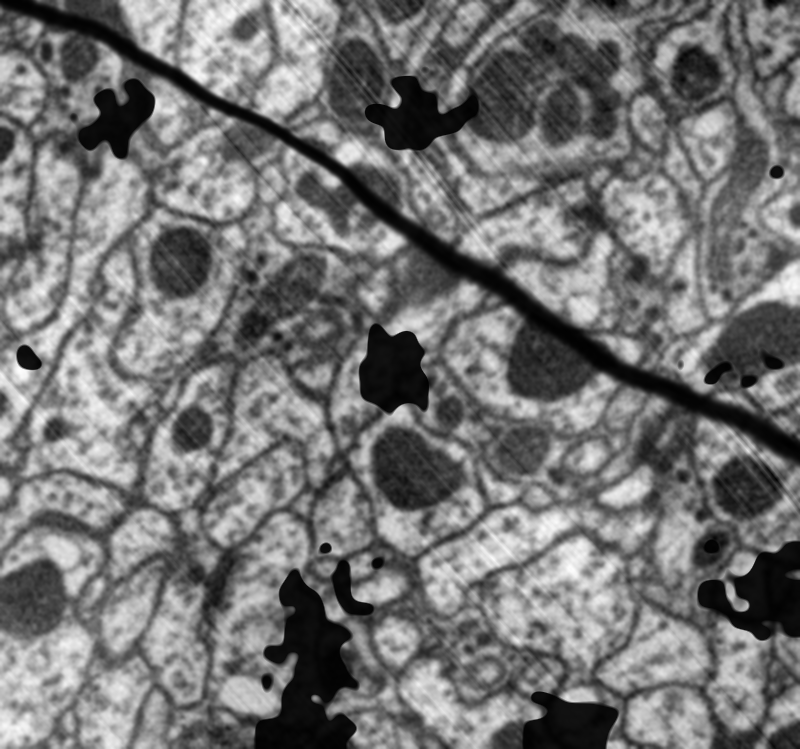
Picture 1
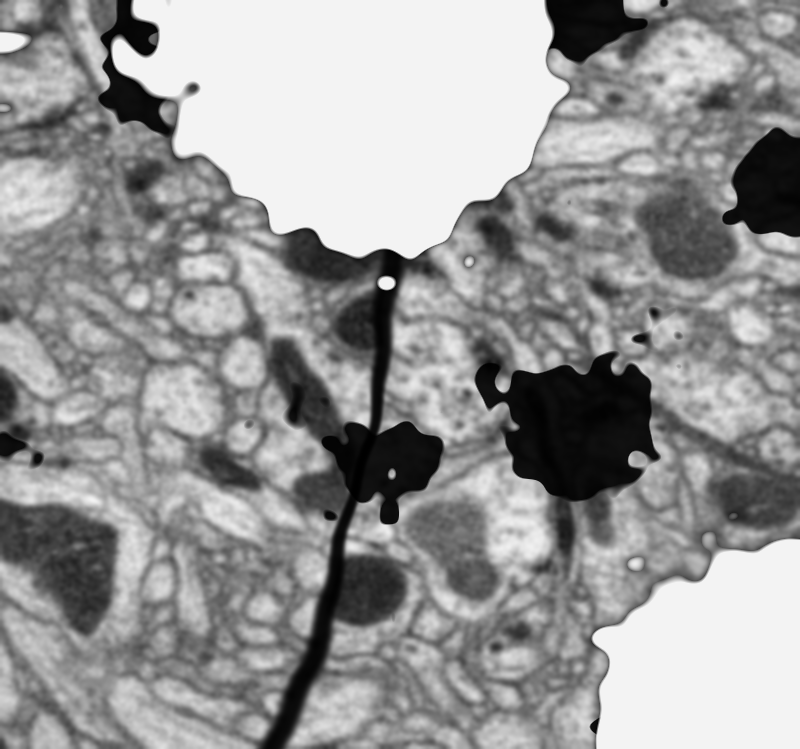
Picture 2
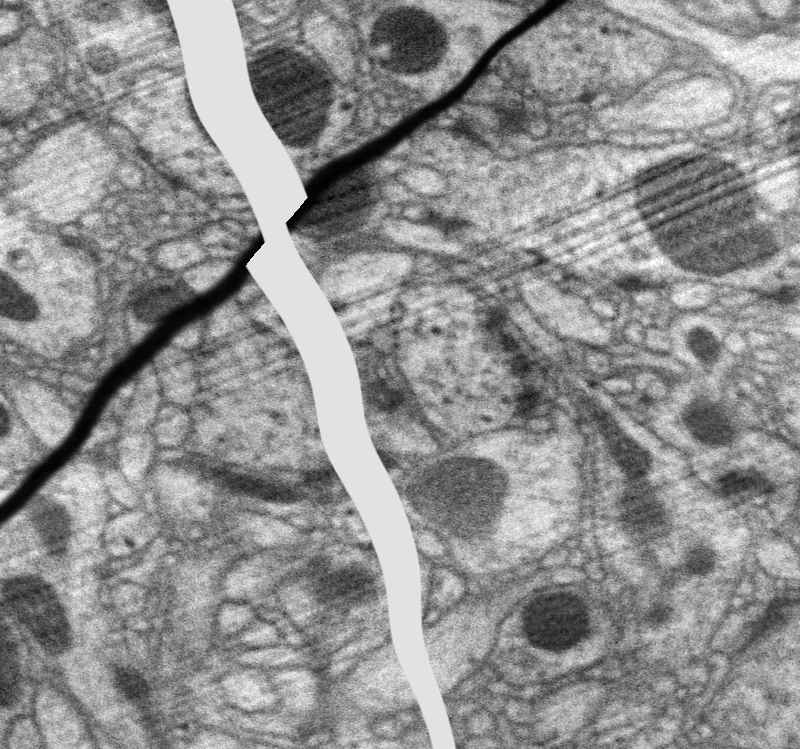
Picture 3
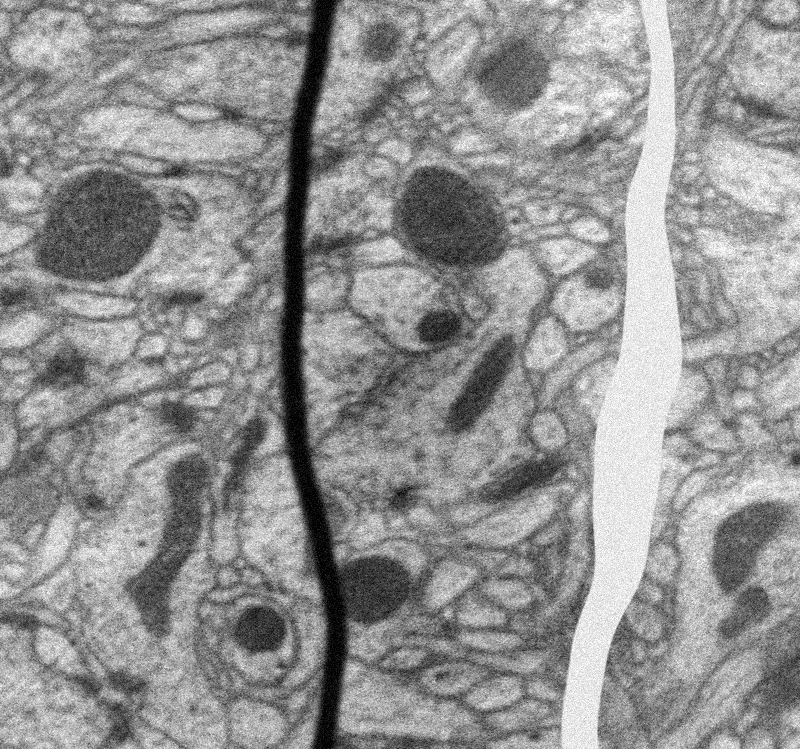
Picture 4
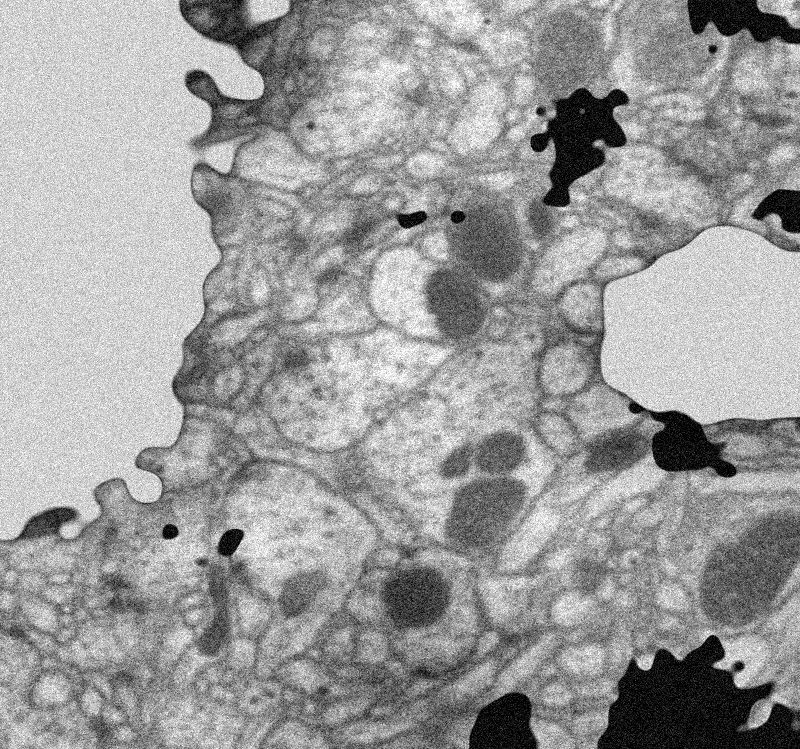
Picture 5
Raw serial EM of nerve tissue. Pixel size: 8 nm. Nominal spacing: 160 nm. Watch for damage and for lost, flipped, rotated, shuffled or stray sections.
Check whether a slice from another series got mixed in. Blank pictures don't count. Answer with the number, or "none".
1

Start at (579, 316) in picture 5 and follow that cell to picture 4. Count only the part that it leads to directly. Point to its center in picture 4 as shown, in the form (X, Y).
(587, 302)

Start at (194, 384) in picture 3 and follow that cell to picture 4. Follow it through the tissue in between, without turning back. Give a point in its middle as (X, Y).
(559, 379)

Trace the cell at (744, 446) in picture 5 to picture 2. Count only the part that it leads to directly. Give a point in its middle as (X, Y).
(98, 450)

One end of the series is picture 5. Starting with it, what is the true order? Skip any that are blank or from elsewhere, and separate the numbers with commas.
5, 2, 4, 3

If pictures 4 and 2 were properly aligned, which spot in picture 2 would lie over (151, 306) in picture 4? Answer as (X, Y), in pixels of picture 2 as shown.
(636, 304)

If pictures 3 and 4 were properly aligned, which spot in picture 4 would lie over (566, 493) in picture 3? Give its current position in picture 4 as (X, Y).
(251, 506)

